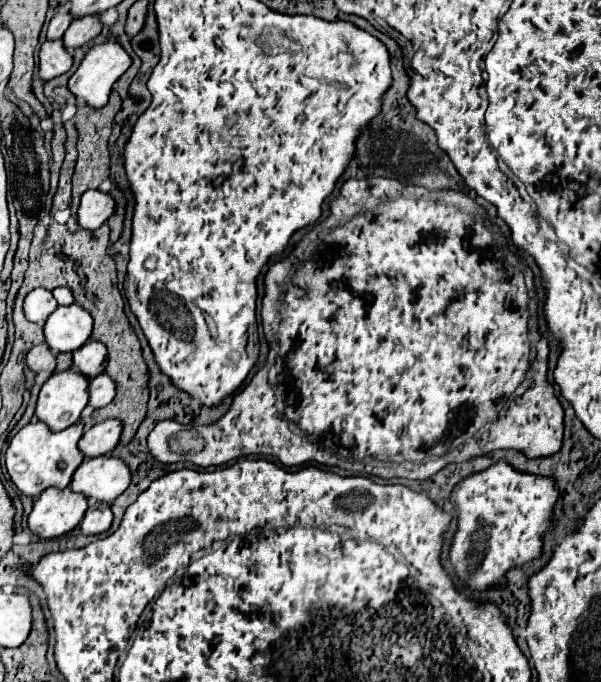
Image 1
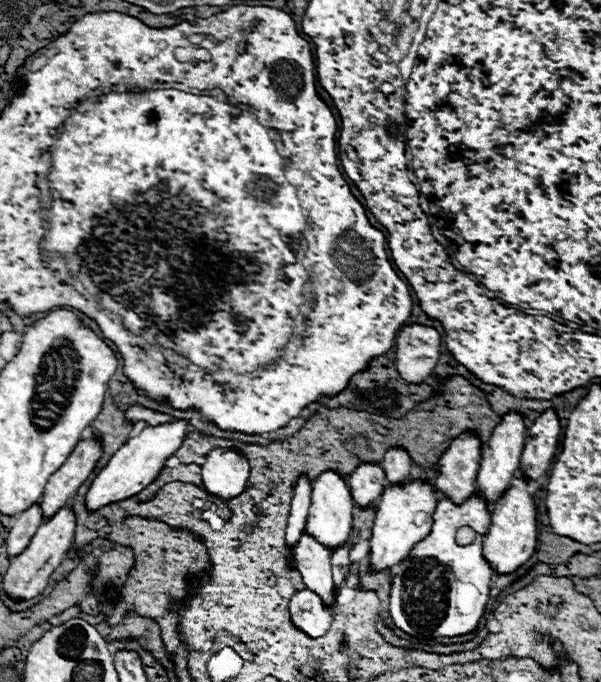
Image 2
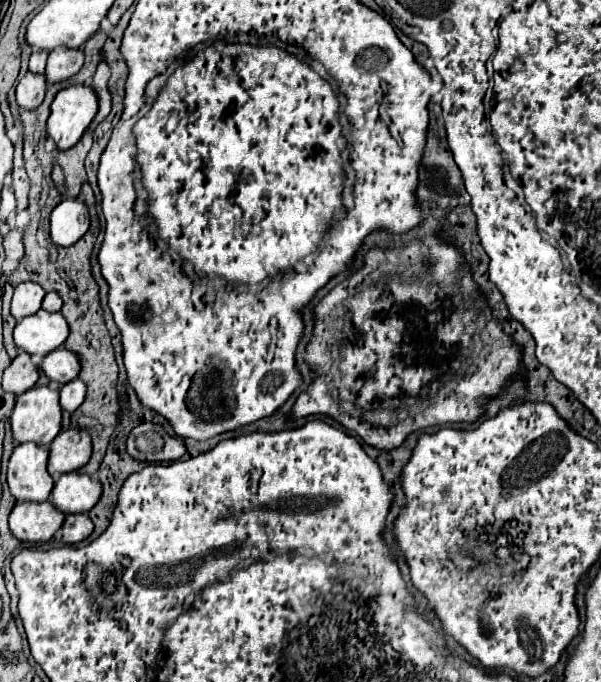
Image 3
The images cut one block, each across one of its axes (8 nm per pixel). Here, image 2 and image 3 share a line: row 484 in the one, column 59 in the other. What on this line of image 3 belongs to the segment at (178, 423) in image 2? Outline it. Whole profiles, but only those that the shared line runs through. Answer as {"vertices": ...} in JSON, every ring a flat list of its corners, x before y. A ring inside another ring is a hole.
{"vertices":[[68,86,62,88,54,102,48,118,48,136,56,142,56,148,72,148,92,122,98,112,98,96,92,86]]}

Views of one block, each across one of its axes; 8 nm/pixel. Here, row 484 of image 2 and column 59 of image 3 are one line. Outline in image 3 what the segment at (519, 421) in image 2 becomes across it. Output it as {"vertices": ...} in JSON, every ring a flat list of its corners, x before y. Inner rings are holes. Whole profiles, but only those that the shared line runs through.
{"vertices":[[82,472,62,474,52,490,52,504,68,514,68,510,90,512,102,496,102,484,98,478,86,476]]}

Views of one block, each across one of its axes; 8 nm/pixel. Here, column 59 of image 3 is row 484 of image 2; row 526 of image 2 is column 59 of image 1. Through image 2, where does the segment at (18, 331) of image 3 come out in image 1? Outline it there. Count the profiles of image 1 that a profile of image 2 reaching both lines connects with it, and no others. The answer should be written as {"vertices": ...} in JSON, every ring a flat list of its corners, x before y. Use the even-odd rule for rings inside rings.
{"vertices":[[58,306,44,324,44,336,54,354,74,352,90,338,92,324,92,316,82,306]]}

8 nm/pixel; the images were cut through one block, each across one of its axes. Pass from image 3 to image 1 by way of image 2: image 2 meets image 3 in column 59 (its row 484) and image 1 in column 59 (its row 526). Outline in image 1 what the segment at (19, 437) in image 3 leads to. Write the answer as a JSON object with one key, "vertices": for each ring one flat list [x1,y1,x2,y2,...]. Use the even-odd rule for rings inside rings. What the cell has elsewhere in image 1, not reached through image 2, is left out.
{"vertices":[[76,368,52,374,40,390,36,416,54,432,78,422,88,404,88,382,90,380]]}

